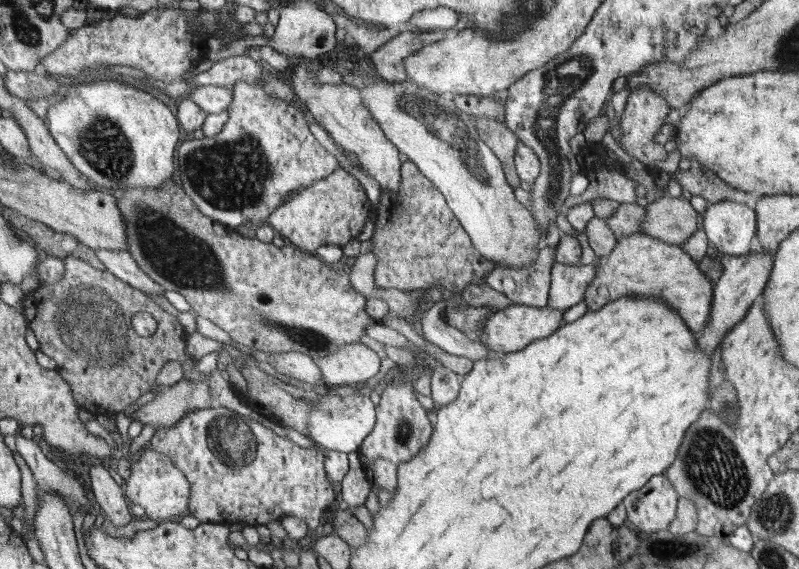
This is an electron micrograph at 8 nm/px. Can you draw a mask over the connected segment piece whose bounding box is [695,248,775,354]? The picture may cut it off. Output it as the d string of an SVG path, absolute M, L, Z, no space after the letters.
M759 248L756 252L750 252L742 256L730 256L723 253L720 256L722 257L723 272L714 287L713 316L710 317L710 322L706 324L706 328L695 334L697 336L697 346L702 348L704 354L714 354L723 338L749 312L750 306L754 304L758 296L761 296L766 284L769 284L775 264L774 257L764 253Z

